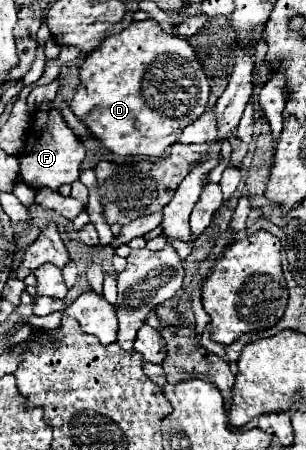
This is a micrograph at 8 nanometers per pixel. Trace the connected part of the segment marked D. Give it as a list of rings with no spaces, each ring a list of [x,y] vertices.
[[[154,20],[132,22],[126,30],[108,36],[80,66],[80,84],[70,102],[76,118],[90,134],[120,156],[160,156],[170,144],[178,142],[180,132],[192,124],[206,108],[210,86],[206,74],[196,60],[192,46],[174,34],[168,34]]]

